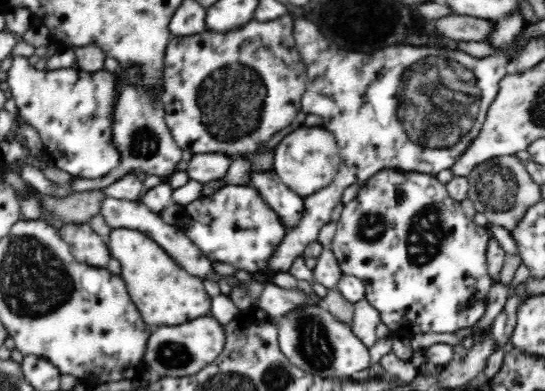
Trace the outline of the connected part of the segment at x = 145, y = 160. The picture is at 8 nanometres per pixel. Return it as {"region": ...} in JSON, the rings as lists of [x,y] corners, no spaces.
{"region":[[[132,67],[127,71],[120,71],[120,68],[114,72],[117,76],[119,91],[117,92],[117,101],[113,108],[113,141],[118,145],[122,156],[122,164],[118,168],[111,170],[102,178],[82,178],[81,176],[72,176],[71,180],[65,185],[69,187],[72,193],[81,193],[84,191],[104,190],[113,182],[130,172],[130,170],[142,170],[146,175],[154,174],[160,177],[161,182],[169,182],[172,176],[181,175],[178,170],[178,162],[182,161],[183,150],[173,139],[170,129],[164,118],[163,102],[158,95],[158,101],[154,102],[148,99],[144,89],[132,87],[124,83],[124,77],[134,78],[138,74],[138,69]]]}

